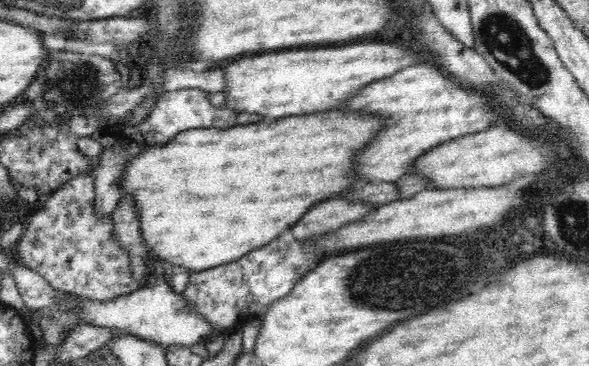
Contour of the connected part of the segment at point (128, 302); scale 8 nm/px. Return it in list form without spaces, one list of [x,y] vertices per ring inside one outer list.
[[[162,263],[163,271],[158,277],[156,285],[140,287],[136,291],[113,297],[109,300],[90,300],[78,296],[79,304],[75,309],[77,317],[86,324],[106,329],[115,329],[138,339],[159,343],[167,350],[172,345],[184,345],[191,347],[200,341],[206,342],[208,337],[216,334],[211,325],[203,317],[200,317],[187,303],[181,294],[177,294],[164,279],[164,269],[170,267],[168,263]]]

